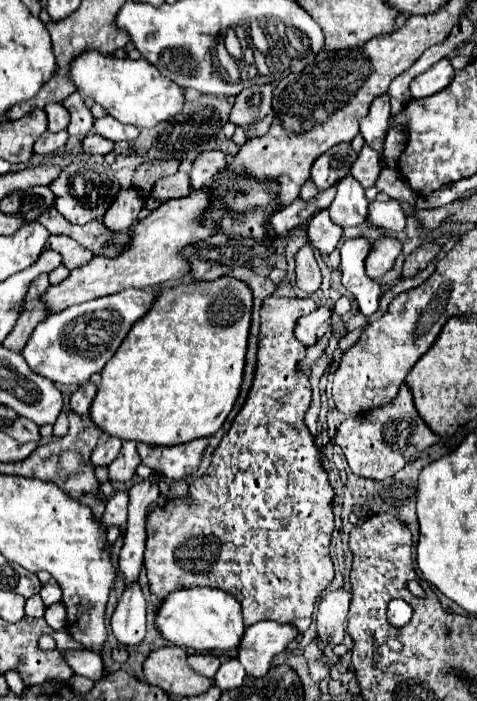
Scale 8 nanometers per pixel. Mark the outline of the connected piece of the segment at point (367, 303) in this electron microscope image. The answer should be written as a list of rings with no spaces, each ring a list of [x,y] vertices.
[[[366,238],[346,240],[340,248],[342,284],[356,298],[358,310],[364,316],[370,316],[378,310],[378,302],[382,296],[382,286],[372,278],[368,278],[368,274],[364,270],[364,260],[366,260],[368,252],[370,252],[370,244]]]

